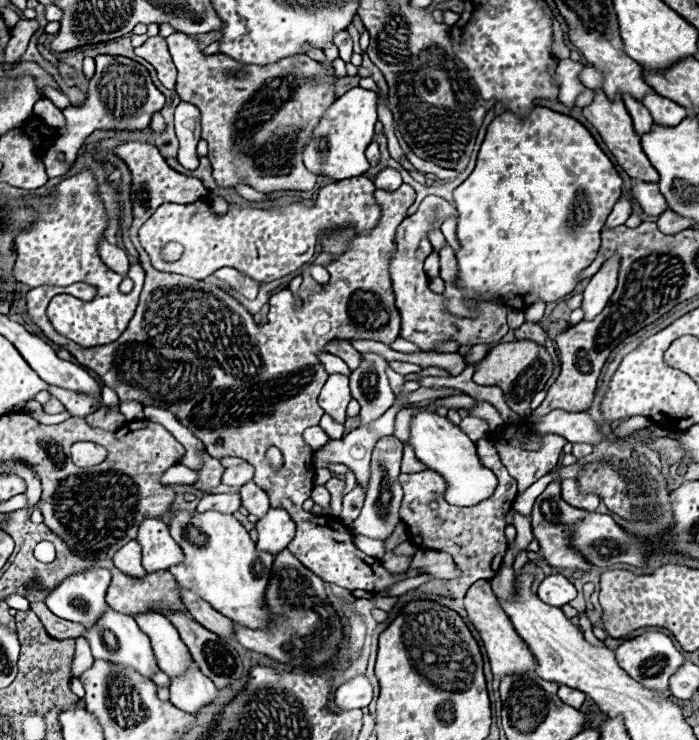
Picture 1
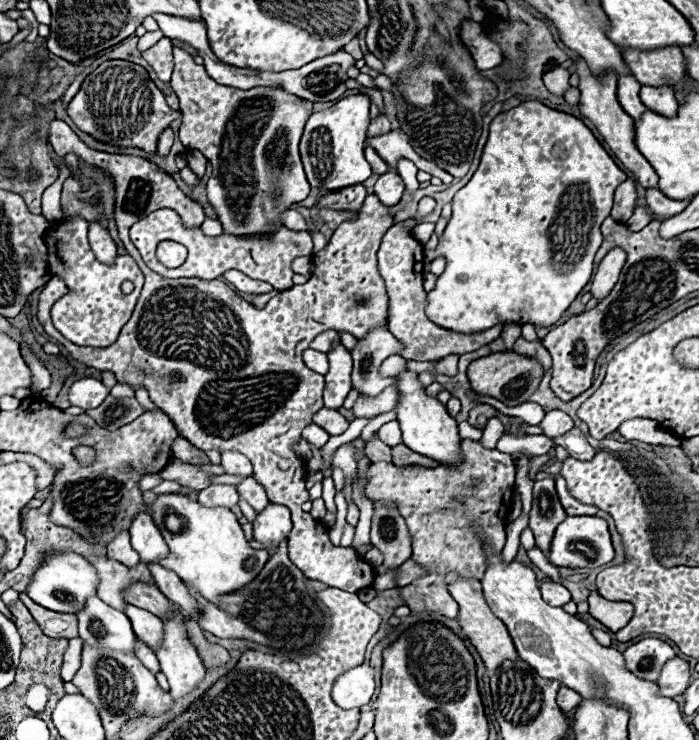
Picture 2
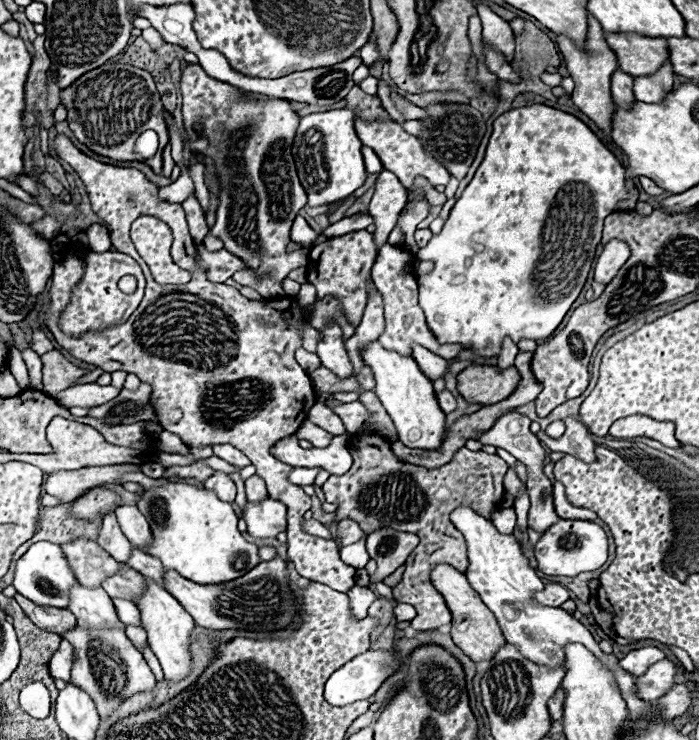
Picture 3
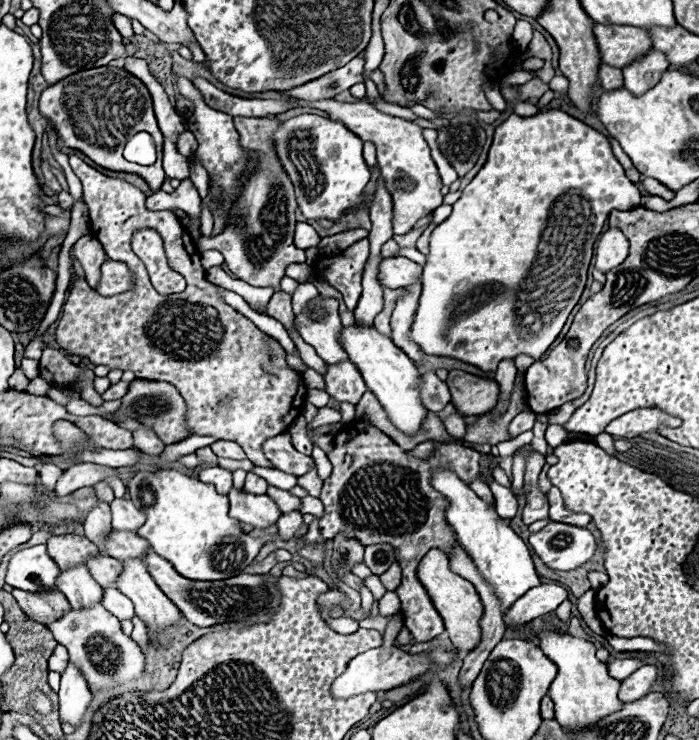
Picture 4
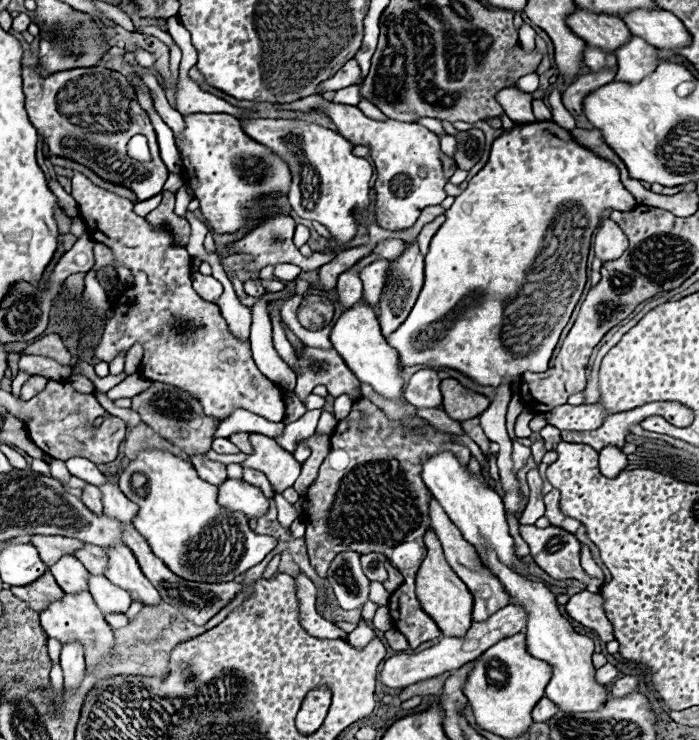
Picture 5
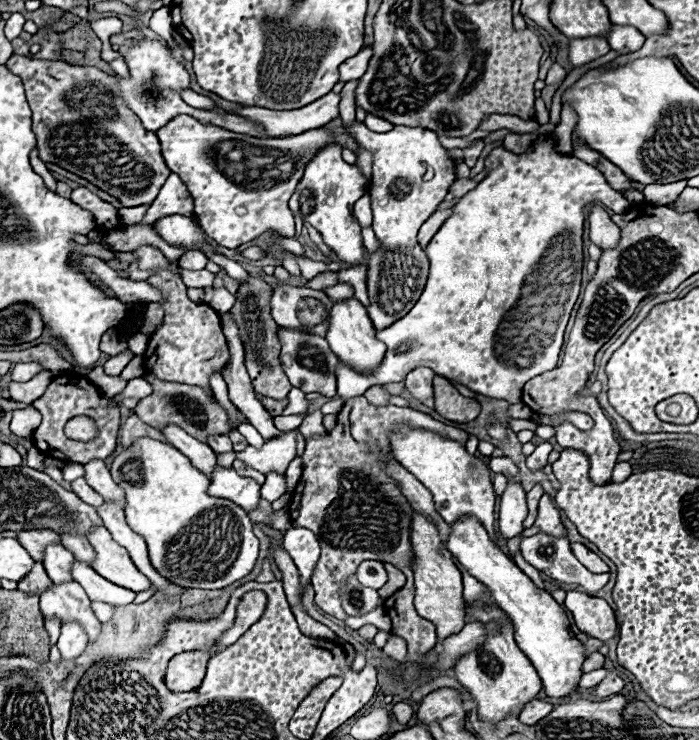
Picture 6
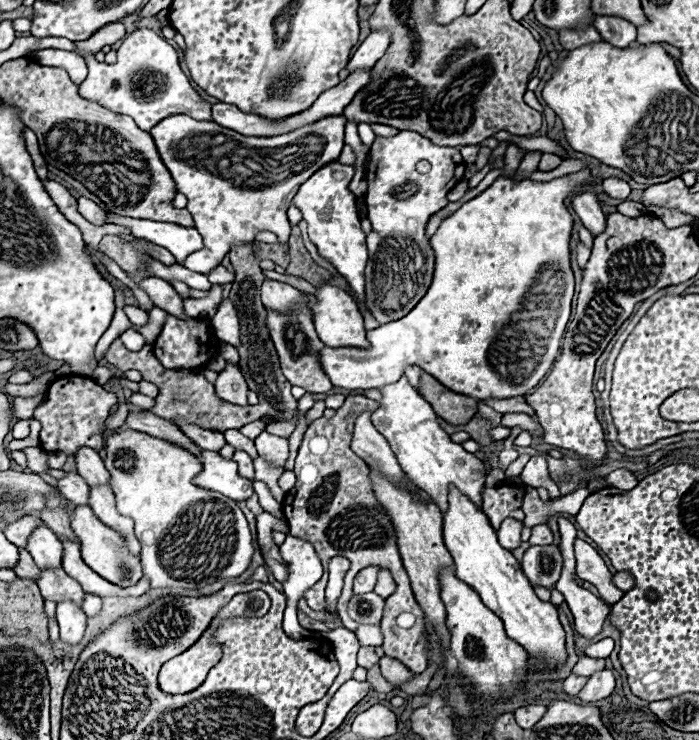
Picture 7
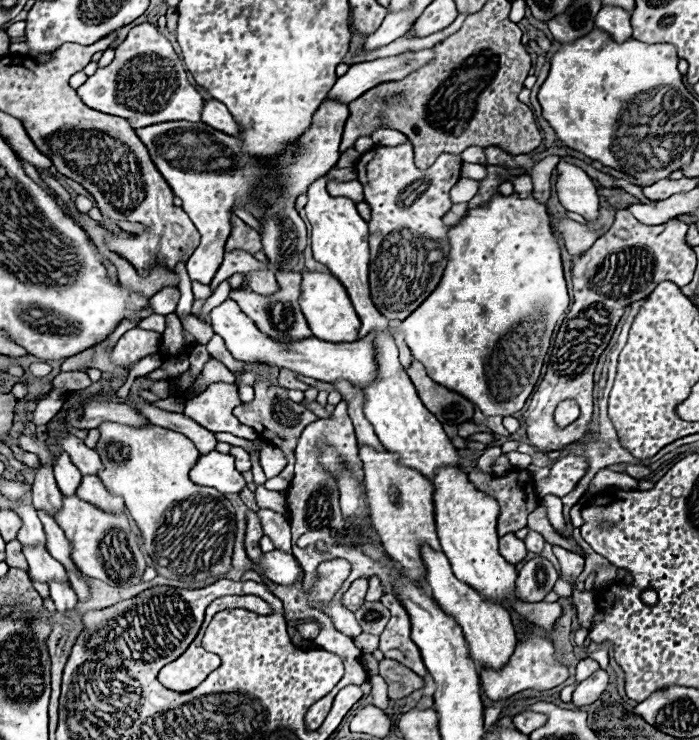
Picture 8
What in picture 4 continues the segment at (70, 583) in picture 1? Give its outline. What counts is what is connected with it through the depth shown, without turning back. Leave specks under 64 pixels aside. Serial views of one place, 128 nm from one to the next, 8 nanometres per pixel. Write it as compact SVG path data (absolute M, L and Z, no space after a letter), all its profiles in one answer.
M38 544L12 556L8 564L6 584L26 592L44 592L56 588L58 576L60 568L48 556L46 544Z

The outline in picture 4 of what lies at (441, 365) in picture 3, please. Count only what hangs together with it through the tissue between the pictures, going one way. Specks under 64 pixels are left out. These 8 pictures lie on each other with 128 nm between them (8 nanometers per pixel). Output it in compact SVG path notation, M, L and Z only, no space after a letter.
M420 282L408 286L406 294L400 298L400 302L396 304L394 312L392 312L392 340L398 348L402 348L414 362L422 362L424 360L424 352L414 352L414 344L410 340L410 328L412 328L412 320L416 314L416 306L418 306L418 298L420 298Z

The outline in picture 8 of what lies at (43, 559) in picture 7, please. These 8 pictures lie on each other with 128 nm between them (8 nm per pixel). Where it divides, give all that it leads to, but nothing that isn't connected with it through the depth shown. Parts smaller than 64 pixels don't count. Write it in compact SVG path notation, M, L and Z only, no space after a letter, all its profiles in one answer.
M20 504L14 512L22 518L22 530L18 532L18 540L24 546L46 546L46 534L38 518L38 512L30 504Z

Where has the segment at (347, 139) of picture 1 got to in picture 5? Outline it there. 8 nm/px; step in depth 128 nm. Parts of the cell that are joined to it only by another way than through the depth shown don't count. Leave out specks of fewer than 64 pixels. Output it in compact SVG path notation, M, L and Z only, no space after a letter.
M240 118L244 132L270 148L280 156L292 174L288 204L290 208L308 220L324 224L338 244L346 244L356 234L354 210L368 208L368 182L372 178L372 166L368 160L352 154L354 144L338 132L310 124L304 120L264 120L264 118Z

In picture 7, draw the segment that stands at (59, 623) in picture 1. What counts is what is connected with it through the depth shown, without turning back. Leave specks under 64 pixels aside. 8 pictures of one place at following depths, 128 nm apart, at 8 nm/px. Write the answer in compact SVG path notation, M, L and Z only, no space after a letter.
M20 548L20 560L18 560L14 572L16 572L18 578L28 578L28 580L34 580L34 582L40 578L40 568L34 564L32 556L24 548Z

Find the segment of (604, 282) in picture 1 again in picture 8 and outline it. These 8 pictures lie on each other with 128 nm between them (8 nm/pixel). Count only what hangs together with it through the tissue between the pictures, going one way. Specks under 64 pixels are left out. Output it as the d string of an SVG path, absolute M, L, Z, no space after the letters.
M560 160L556 192L562 206L584 216L588 222L598 220L598 190L594 180L578 166Z

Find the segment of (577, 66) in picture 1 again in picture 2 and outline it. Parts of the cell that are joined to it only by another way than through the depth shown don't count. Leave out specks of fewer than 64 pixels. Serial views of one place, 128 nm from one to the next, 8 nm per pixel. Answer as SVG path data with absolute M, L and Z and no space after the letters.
M554 68L552 72L548 72L544 76L544 82L546 82L546 88L552 92L552 94L566 94L566 90L570 88L570 72L566 68Z

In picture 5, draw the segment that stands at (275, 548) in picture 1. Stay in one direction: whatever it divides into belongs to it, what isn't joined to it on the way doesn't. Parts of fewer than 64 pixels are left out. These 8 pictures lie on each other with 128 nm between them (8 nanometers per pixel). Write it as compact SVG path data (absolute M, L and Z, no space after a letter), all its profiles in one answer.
M226 480L220 486L218 502L230 512L242 512L246 518L260 518L268 512L270 500L260 488L254 488L242 480Z

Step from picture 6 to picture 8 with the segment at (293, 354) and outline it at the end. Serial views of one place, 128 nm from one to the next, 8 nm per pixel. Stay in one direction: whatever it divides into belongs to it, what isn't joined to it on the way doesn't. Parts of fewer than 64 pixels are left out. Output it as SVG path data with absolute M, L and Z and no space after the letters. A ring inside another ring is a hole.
M280 272L278 284L280 284L280 290L274 296L258 296L258 294L246 292L246 290L232 290L230 298L236 300L240 304L240 308L246 312L246 316L250 316L254 320L254 324L276 342L296 342L296 340L312 338L314 334L310 332L306 318L298 304L300 294L302 294L302 274L300 272ZM282 368L282 370L280 370L280 380L278 380L278 384L282 384L282 386L288 388L288 390L308 390L308 384L306 384L306 382L300 382L300 380L296 378L296 372L292 372L292 370L288 370L288 368Z

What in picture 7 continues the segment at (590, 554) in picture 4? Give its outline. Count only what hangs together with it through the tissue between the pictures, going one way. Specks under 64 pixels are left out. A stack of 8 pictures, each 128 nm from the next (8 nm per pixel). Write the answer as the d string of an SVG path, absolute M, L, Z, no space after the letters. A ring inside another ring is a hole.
M554 544L548 546L530 546L524 552L522 568L532 586L552 586L558 582L562 574L564 558L560 554L560 548ZM617 572L613 576L614 584L622 591L628 591L634 586L634 577L630 572Z

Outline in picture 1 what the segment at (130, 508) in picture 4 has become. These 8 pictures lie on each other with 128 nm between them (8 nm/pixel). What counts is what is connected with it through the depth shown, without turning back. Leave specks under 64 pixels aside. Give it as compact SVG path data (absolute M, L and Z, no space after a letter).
M144 520L136 540L142 546L142 566L146 572L168 570L184 562L182 548L172 540L168 524L162 520Z

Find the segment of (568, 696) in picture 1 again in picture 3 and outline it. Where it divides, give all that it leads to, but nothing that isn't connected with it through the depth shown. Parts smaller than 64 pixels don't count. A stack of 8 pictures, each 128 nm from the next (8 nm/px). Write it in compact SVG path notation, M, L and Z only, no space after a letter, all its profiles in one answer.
M558 688L558 690L556 690L556 694L550 698L550 702L548 702L548 710L550 710L552 720L560 720L560 718L562 718L564 698L566 698L566 692L564 692L562 688Z

